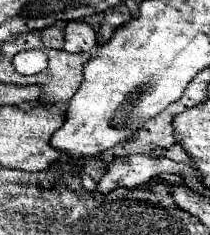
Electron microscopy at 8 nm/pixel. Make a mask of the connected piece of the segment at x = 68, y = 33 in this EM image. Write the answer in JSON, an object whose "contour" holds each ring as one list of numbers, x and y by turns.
{"contour":[[78,19,78,21,70,21,64,25,64,51,86,53,96,45,98,45,96,33,86,21]]}

